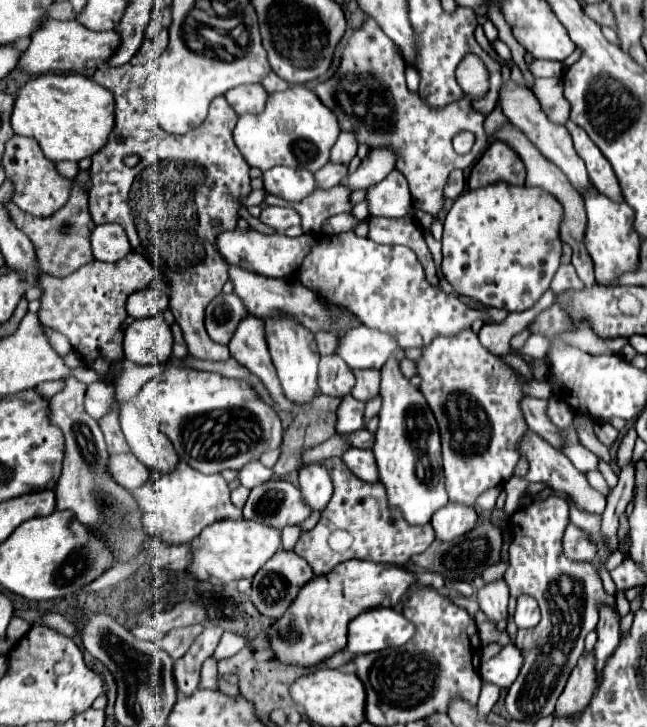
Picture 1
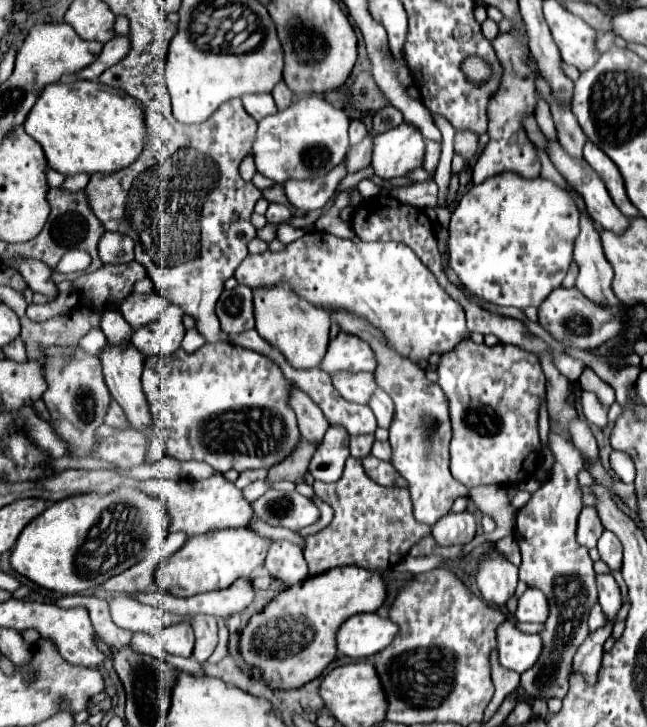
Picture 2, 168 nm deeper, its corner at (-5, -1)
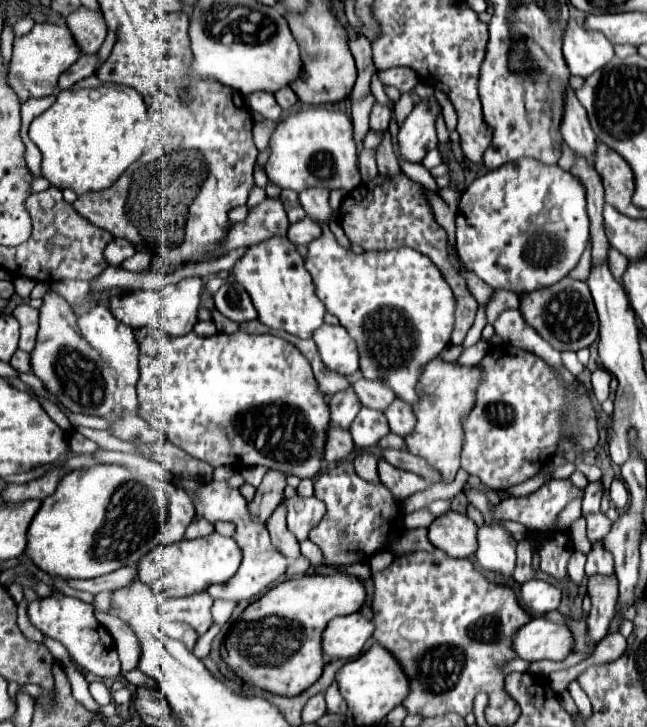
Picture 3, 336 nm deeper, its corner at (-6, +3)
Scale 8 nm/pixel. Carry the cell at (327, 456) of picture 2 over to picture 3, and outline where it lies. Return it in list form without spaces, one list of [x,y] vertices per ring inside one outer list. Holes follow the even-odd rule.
[[[349,387],[347,391],[343,393],[337,393],[329,399],[329,407],[331,407],[331,421],[335,425],[339,425],[341,429],[347,429],[351,427],[351,421],[355,419],[355,415],[359,413],[361,409],[361,403],[359,399],[355,397],[353,389]]]

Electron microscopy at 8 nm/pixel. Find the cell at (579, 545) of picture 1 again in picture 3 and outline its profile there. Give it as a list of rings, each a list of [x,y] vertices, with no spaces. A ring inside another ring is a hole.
[[[589,483],[585,487],[585,497],[583,497],[583,515],[589,513],[599,513],[599,501],[601,501],[601,493],[599,493],[599,483]]]

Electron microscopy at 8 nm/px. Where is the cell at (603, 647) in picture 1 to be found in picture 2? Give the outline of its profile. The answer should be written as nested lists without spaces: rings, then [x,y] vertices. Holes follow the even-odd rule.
[[[596,573],[596,585],[598,585],[598,601],[602,605],[602,611],[610,621],[616,621],[616,613],[622,607],[618,583],[614,581],[612,573]]]

